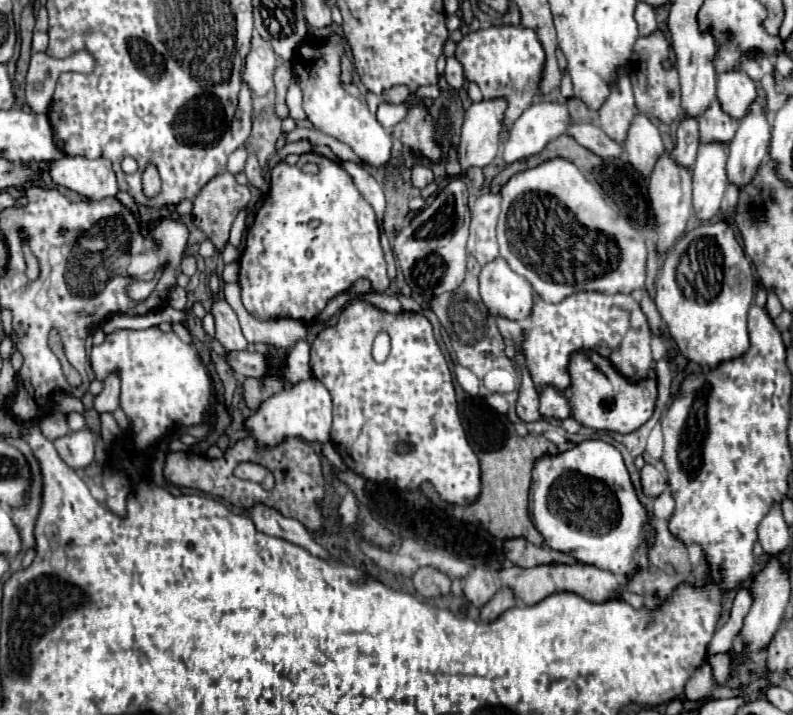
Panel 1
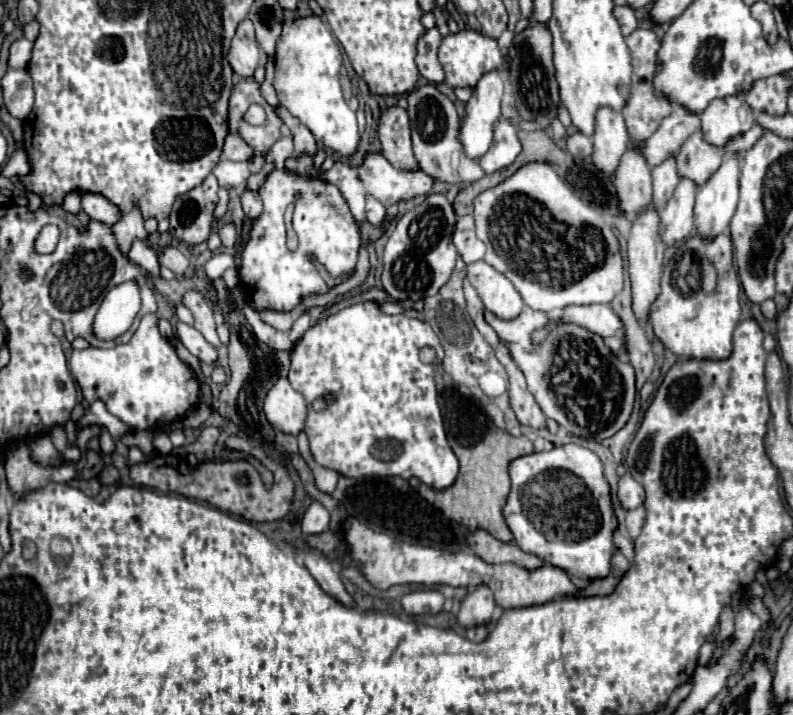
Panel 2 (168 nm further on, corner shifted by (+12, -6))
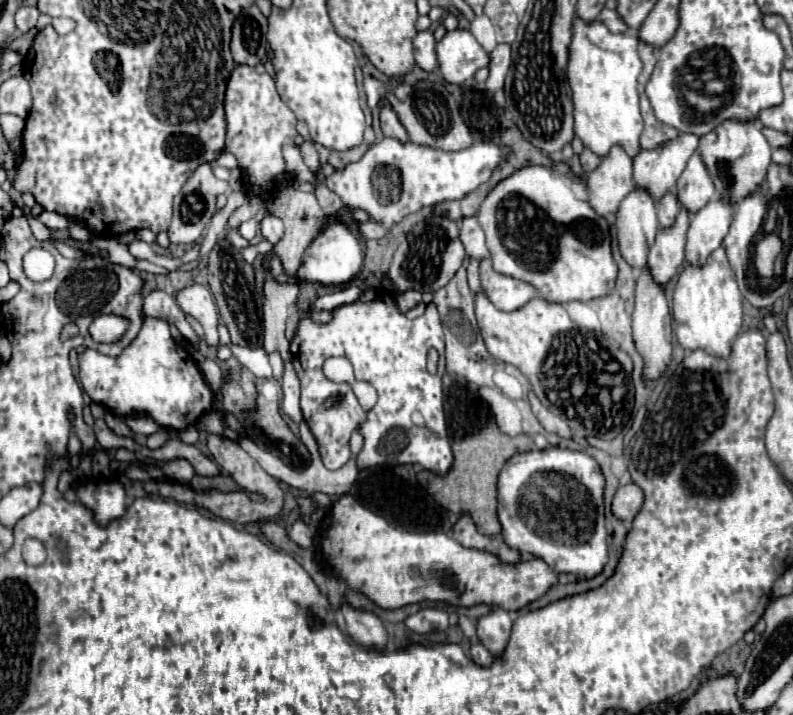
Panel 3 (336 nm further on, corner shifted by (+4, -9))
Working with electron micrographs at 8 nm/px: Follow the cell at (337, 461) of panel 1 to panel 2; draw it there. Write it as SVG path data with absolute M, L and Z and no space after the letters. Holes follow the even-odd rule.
M308 453L308 465L312 467L312 473L316 477L316 487L324 493L332 493L336 489L336 483L338 483L338 473L332 471L332 469L326 469L322 465L318 465L316 461L312 461L310 453Z

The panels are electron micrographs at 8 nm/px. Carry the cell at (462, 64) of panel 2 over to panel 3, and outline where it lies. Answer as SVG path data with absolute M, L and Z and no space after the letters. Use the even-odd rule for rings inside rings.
M460 28L444 34L444 38L436 44L436 58L442 78L450 84L462 84L472 78L476 70L490 64L490 56L478 40L468 30Z

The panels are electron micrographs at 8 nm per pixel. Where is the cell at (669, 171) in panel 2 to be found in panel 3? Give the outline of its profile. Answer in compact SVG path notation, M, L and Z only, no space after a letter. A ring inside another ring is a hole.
M666 194L658 204L656 204L656 212L658 212L658 226L660 228L670 228L680 212L680 204L678 198L674 194Z

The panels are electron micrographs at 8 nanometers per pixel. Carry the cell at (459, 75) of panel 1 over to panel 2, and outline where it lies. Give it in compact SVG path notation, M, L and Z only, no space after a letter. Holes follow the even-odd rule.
M437 27L427 30L418 43L418 55L416 55L416 65L422 77L426 77L432 85L444 83L444 69L438 61L438 48L442 36Z

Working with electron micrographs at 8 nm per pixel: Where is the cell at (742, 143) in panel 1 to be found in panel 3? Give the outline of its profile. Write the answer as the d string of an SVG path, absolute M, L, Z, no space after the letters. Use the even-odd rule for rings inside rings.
M712 200L708 206L698 210L686 232L686 264L702 266L712 250L716 250L724 236L728 234L728 226L732 224L732 206L728 202Z

